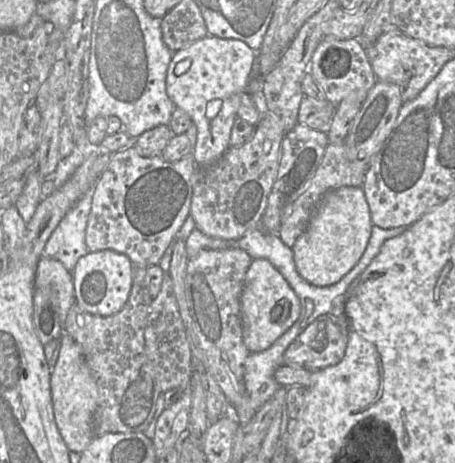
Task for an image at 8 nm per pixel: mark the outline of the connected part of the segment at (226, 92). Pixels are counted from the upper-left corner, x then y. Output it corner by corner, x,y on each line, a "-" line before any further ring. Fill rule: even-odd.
207,35
187,47
173,51
166,76
166,92
175,107
183,109
191,118
197,129
197,138
192,154
197,168
206,168
214,164
230,147
232,126
237,117
237,108
240,93
247,91
251,80
251,71
257,60
257,52
239,39
220,38
-
182,61
189,62
188,71
180,76
174,73
176,64

